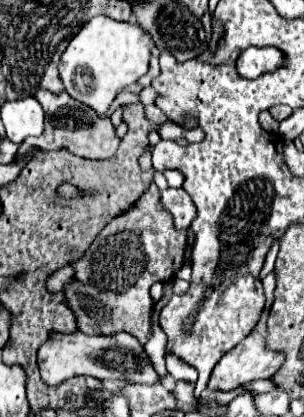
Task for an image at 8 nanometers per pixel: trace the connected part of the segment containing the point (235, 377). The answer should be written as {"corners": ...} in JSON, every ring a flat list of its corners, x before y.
{"corners":[[264,316,264,320,260,318,256,328,240,344,236,344,236,348,226,352,226,356,222,356,222,360,216,364,214,372,210,374,210,382,208,382,210,390,220,390,220,392,234,390,234,388,244,386,252,380,270,378,282,366,282,354,280,352,266,352,266,330,262,330,262,332,258,330,260,322,262,322,262,328,264,328,266,326,266,316]]}

